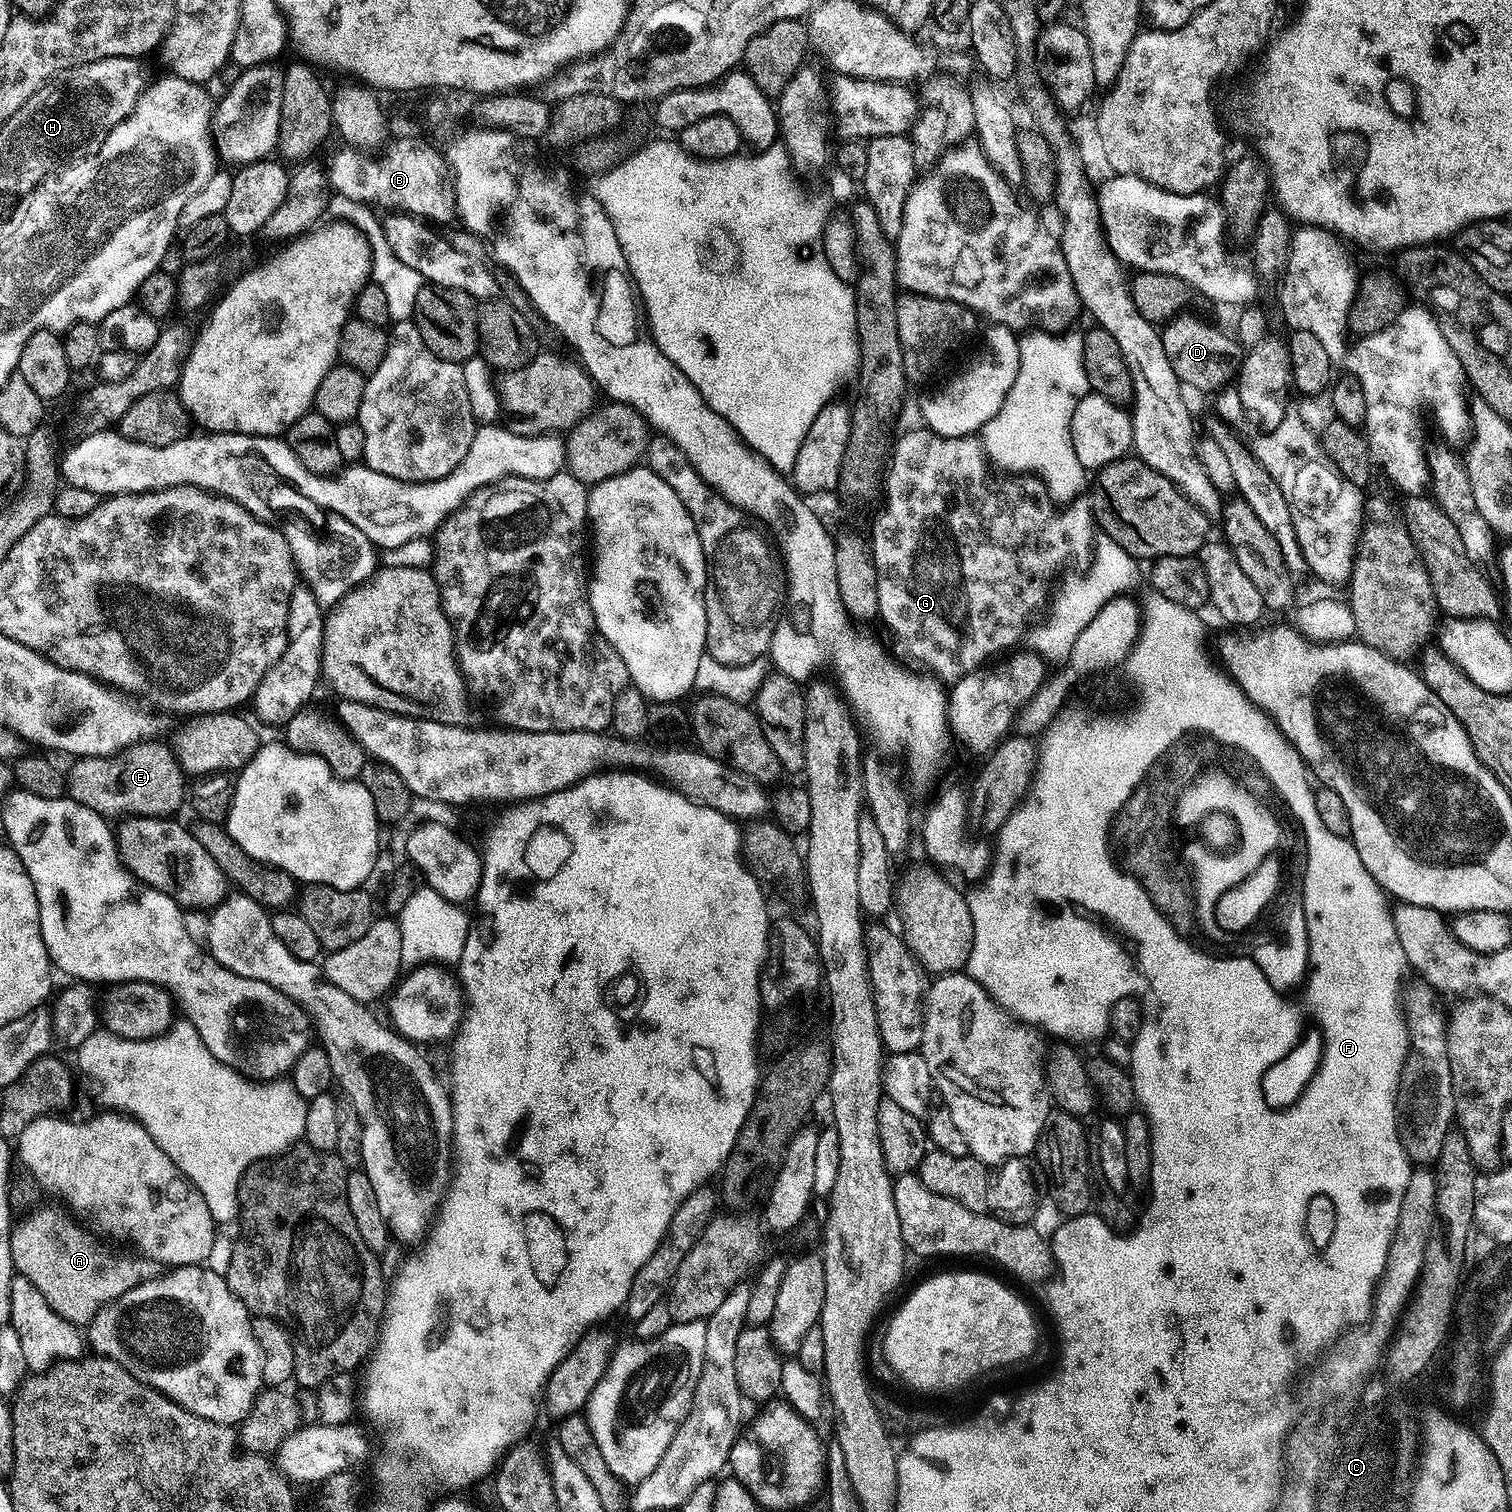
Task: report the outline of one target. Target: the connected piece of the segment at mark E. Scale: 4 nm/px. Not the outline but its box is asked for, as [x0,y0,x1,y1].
[66,739,186,818]

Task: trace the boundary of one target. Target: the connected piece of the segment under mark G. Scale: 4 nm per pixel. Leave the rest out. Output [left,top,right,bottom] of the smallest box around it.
[870,432,1098,682]

